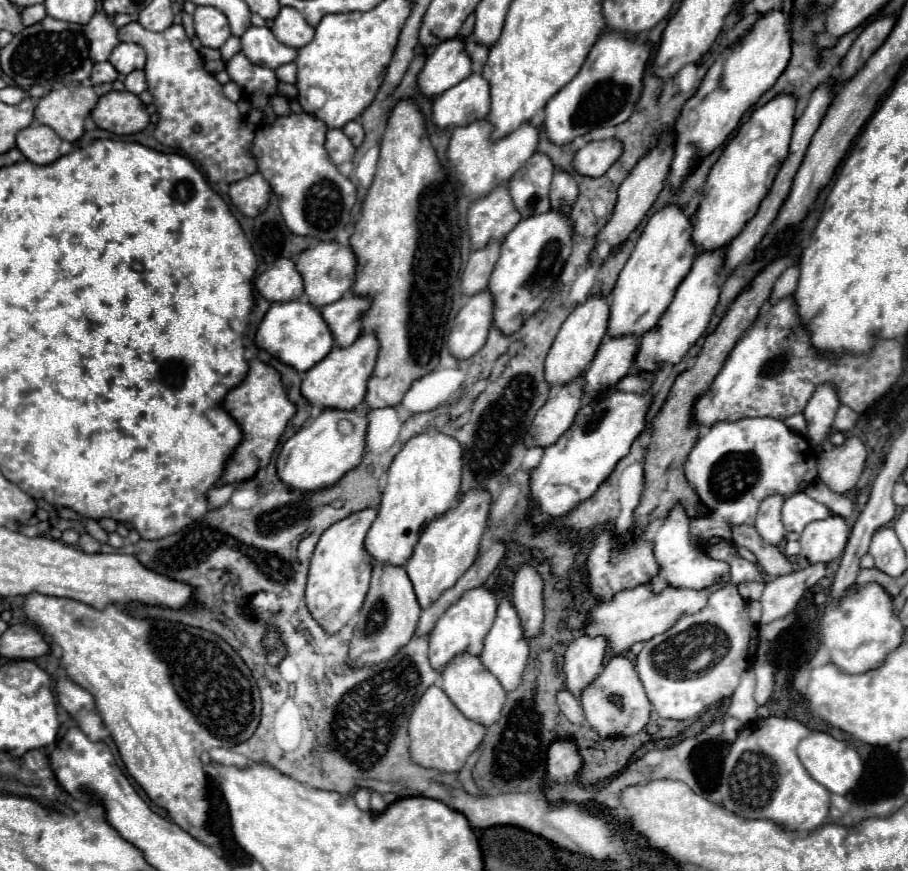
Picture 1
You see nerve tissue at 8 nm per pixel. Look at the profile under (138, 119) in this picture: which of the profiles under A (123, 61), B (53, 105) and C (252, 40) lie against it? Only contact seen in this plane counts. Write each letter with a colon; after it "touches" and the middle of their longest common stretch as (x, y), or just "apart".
A: apart
B: touches (94, 106)
C: apart

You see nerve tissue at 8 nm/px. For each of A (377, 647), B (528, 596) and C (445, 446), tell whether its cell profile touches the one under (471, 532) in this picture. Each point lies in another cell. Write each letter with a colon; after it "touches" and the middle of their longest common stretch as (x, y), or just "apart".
A: touches (413, 588)
B: apart
C: touches (427, 524)

